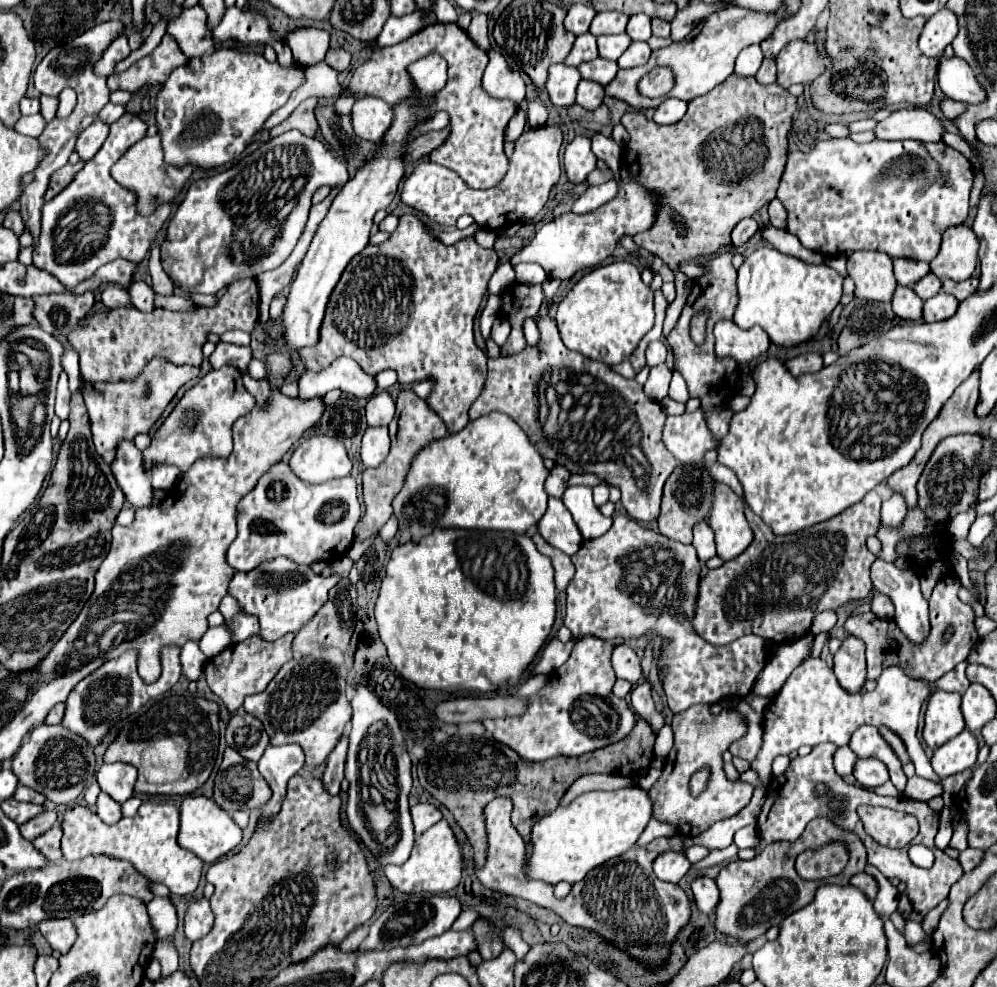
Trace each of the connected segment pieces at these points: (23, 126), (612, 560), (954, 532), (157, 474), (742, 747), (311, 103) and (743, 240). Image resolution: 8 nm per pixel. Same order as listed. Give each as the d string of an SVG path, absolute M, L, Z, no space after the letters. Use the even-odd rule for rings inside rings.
M42 115L22 117L22 119L14 125L14 129L16 129L18 133L24 133L24 135L28 135L28 137L38 137L44 127L46 127L46 123L44 123Z
M616 515L610 531L606 531L598 539L584 541L580 551L572 557L572 563L576 567L576 573L566 589L566 617L564 617L566 627L570 627L572 635L576 637L594 635L602 639L612 639L620 635L626 639L628 637L638 639L646 633L652 633L654 637L662 639L668 637L668 647L660 665L668 667L664 679L664 693L668 697L668 707L672 713L680 713L696 703L714 705L722 697L746 695L750 691L750 685L756 681L766 661L766 653L762 649L764 639L758 635L743 635L724 647L716 647L704 641L688 623L688 617L692 617L694 613L698 579L700 579L698 577L700 565L692 545L670 541L668 537L652 529L646 529L644 525L626 515Z
M977 499L968 513L956 515L956 517L950 521L950 525L946 525L946 533L948 533L952 539L958 539L958 537L966 537L966 535L968 535L968 529L970 529L970 525L972 525L972 521L976 519L976 505L979 502Z
M158 465L158 469L154 469L152 473L152 487L154 489L172 489L180 479L180 469L176 467L164 467L164 465Z
M738 701L734 705L734 709L746 715L748 733L740 741L736 741L736 743L730 745L730 753L736 755L736 757L740 757L740 759L754 761L756 755L758 755L758 751L762 749L762 715L754 713L750 709L750 705L744 703L744 701Z
M318 99L302 101L286 121L282 121L280 125L270 129L270 135L276 137L276 135L282 135L282 133L286 133L290 129L300 129L304 135L314 137L316 129L318 129L318 121L316 121L316 115L314 115L316 105L318 105Z
M742 219L736 227L734 227L734 231L732 231L732 243L730 243L730 247L734 247L734 249L738 249L738 247L742 247L742 245L746 245L748 241L750 241L750 237L756 233L760 229L760 225L756 223L756 219Z

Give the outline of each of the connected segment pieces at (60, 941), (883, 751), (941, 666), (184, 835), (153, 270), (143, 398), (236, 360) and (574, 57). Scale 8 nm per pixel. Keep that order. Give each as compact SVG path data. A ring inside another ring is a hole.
M70 919L40 921L38 929L46 937L46 941L52 945L52 949L58 949L60 953L66 953L76 941L76 927Z
M862 725L860 729L854 731L854 735L850 737L848 747L858 755L858 757L874 757L880 759L888 771L890 771L890 781L894 783L894 787L902 793L904 785L906 785L906 775L900 767L898 757L894 755L894 751L888 747L888 743L882 739L882 735L878 733L876 727L872 725Z
M948 573L942 581L936 583L932 599L930 599L930 637L928 643L914 647L906 641L906 637L900 633L896 623L892 619L880 619L874 613L864 613L864 615L852 615L844 623L844 631L862 639L866 645L866 659L868 659L868 679L878 679L884 667L888 665L900 665L906 675L910 677L924 677L928 681L936 681L948 671L952 671L958 663L966 661L972 647L978 641L978 633L974 629L974 611L970 605L962 603L958 599L958 589L960 581L954 573ZM952 629L950 637L946 637L946 631Z
M189 795L182 801L180 807L180 833L178 833L178 843L196 853L204 863L214 863L234 847L238 847L242 839L242 829L232 821L232 817L220 809L212 799L203 795Z
M160 245L151 249L149 272L152 278L152 288L157 294L170 296L174 292L174 283L166 275L160 262Z
M162 359L150 361L144 371L134 381L118 383L88 383L82 381L82 395L90 413L90 427L96 451L110 465L114 459L114 449L120 439L134 439L136 433L148 433L152 423L172 401L176 391L198 375L198 367L174 365Z
M218 343L208 361L210 361L212 369L220 369L224 365L232 365L232 367L244 371L248 367L250 359L252 359L250 347L232 345L232 343Z
M584 33L576 37L576 43L570 51L570 55L566 57L566 65L578 67L584 61L592 61L598 57L598 49L596 49L596 37L592 33Z

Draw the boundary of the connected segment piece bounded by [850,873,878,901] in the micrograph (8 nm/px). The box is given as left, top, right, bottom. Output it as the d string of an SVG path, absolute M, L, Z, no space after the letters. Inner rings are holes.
M858 873L856 877L850 879L850 885L858 887L860 891L864 891L864 895L866 895L870 901L876 899L876 891L878 891L878 887L876 887L876 879L874 879L872 875L868 875L868 873Z

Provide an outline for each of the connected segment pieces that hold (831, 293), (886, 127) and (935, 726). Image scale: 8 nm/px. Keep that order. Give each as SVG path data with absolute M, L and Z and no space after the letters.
M760 247L752 255L748 255L746 261L742 263L742 267L738 269L738 295L740 295L740 301L738 301L738 307L734 313L734 323L738 327L750 329L750 327L758 325L768 333L772 343L776 343L780 347L794 347L794 345L800 345L800 343L812 339L818 333L818 329L822 327L822 323L830 317L834 307L840 303L842 275L828 265L808 265L808 263L804 263L796 257L790 257L790 255L784 255L776 249Z
M900 109L894 111L888 119L880 121L874 127L874 135L878 139L916 139L916 141L940 141L942 137L942 123L938 117L928 113L926 109Z
M934 691L926 717L924 717L924 741L930 749L938 749L946 741L954 739L964 729L960 713L960 693Z

